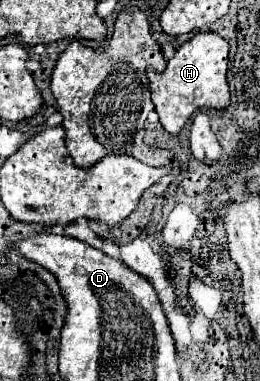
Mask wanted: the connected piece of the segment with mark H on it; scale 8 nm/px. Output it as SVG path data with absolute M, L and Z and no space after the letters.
M197 33L191 41L183 43L173 59L167 63L163 73L149 69L149 89L153 95L155 111L163 129L171 135L179 135L189 117L199 109L223 111L229 107L229 85L227 85L227 63L229 45L217 33Z

